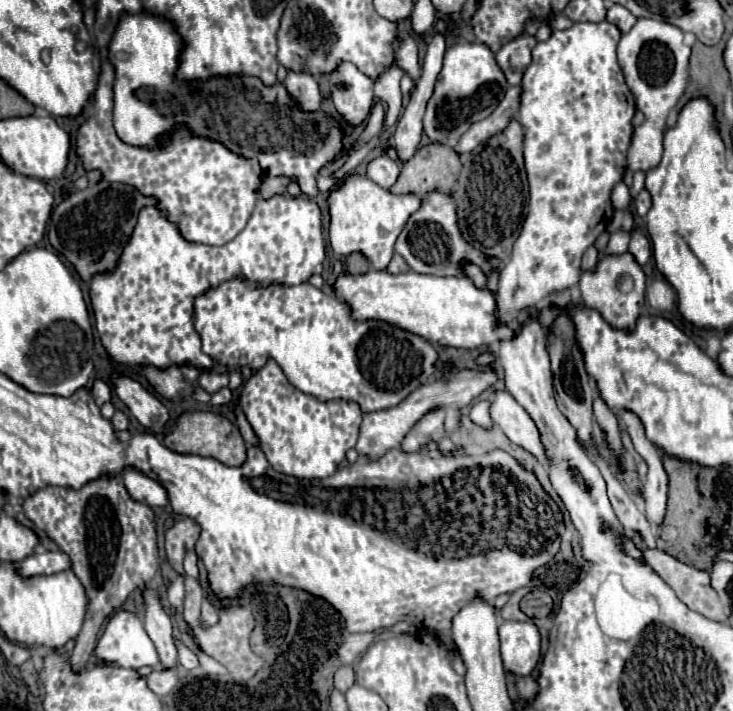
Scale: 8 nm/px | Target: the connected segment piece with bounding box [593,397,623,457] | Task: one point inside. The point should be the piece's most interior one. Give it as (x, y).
(607, 418)

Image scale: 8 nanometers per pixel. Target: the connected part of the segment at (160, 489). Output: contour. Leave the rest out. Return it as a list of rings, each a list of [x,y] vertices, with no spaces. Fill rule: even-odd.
[[[125,467],[121,477],[123,477],[123,483],[125,483],[129,495],[135,501],[147,503],[151,507],[167,505],[167,501],[169,501],[167,499],[167,491],[165,491],[165,487],[159,481],[147,477],[145,473],[137,471],[135,467]]]

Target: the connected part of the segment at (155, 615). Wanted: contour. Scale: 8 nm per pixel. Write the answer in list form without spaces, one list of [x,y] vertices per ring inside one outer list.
[[[145,589],[145,631],[157,647],[163,669],[177,669],[177,645],[173,643],[173,621],[163,611],[157,591]]]

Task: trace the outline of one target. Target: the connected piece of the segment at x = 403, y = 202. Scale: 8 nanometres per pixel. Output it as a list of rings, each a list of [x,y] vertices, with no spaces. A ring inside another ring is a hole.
[[[355,175],[343,179],[343,183],[329,193],[329,243],[335,255],[347,257],[351,253],[361,253],[375,271],[385,271],[395,253],[395,241],[401,233],[401,227],[405,227],[409,215],[419,211],[421,203],[423,197],[419,195],[393,195],[377,187],[377,183],[369,181],[367,177]]]

